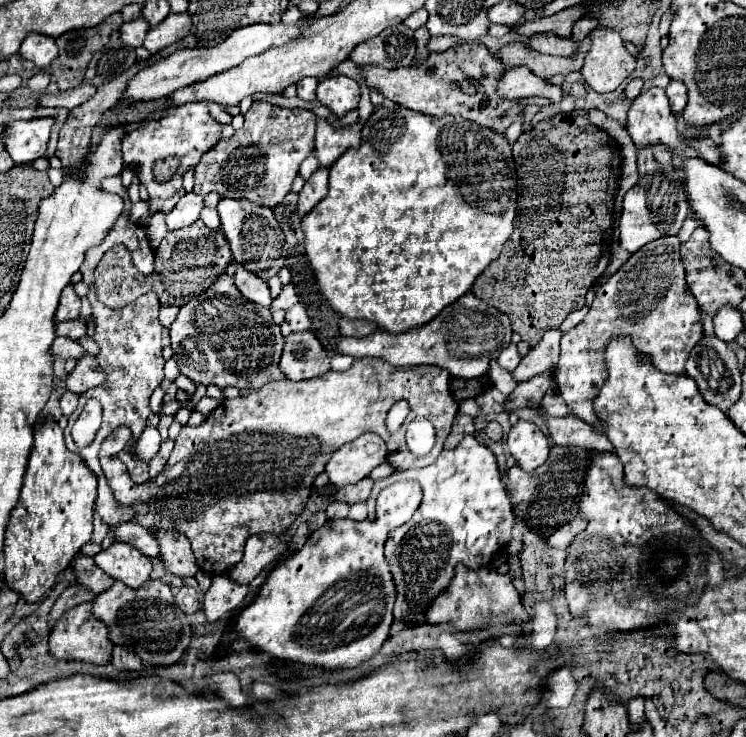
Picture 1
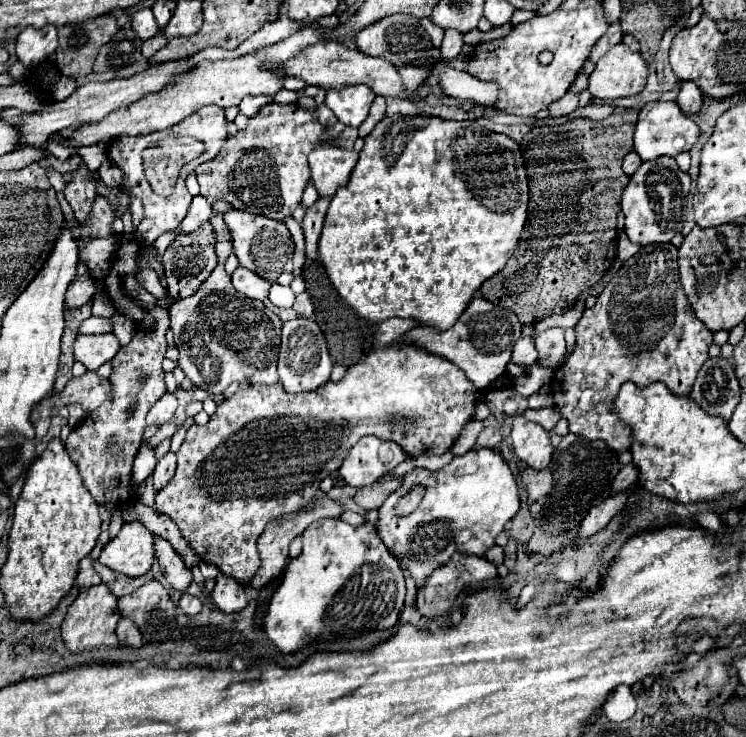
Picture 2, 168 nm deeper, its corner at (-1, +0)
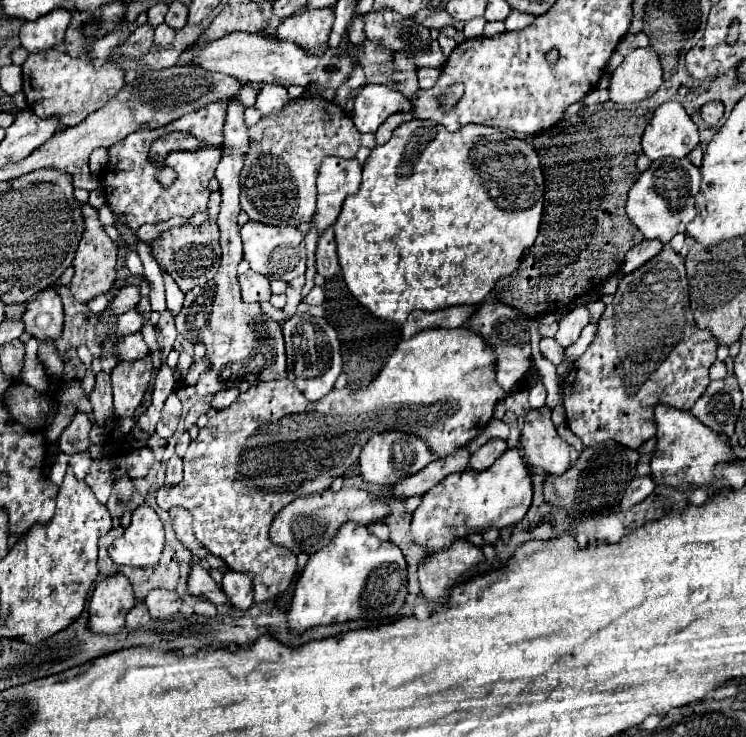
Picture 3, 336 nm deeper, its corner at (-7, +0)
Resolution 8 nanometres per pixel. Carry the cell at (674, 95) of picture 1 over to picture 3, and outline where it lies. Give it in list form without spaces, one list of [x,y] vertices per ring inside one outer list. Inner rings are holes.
[[[712,101],[700,109],[700,117],[712,127],[722,119],[722,115],[724,115],[724,105],[720,101]]]

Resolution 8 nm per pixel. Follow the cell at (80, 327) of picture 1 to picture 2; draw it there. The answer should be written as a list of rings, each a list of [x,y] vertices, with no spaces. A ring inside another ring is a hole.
[[[90,317],[80,325],[80,333],[110,333],[112,329],[112,319],[100,319],[100,317]]]

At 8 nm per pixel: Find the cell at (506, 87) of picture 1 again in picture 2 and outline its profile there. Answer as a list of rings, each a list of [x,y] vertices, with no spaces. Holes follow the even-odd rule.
[[[444,69],[442,71],[442,89],[446,89],[448,95],[458,99],[472,99],[478,105],[492,107],[498,99],[498,85],[494,81],[482,81],[466,71],[456,69]]]

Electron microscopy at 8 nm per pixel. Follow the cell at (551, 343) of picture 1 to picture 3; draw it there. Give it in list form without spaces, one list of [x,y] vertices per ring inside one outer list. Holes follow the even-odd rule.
[[[576,307],[572,309],[568,315],[564,315],[560,319],[560,329],[556,333],[556,341],[562,345],[562,347],[570,347],[578,337],[580,337],[580,331],[590,323],[590,311],[586,307]]]

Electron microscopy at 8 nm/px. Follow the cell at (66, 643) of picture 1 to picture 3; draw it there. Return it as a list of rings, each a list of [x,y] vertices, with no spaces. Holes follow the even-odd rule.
[[[114,573],[94,587],[90,597],[88,625],[94,633],[116,633],[124,627],[126,613],[136,603],[130,581],[122,573]]]

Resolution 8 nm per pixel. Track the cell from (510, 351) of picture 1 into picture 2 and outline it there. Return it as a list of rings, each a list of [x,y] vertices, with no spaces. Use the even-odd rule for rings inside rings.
[[[520,337],[512,349],[512,363],[516,365],[534,365],[536,361],[536,349],[530,337]]]

